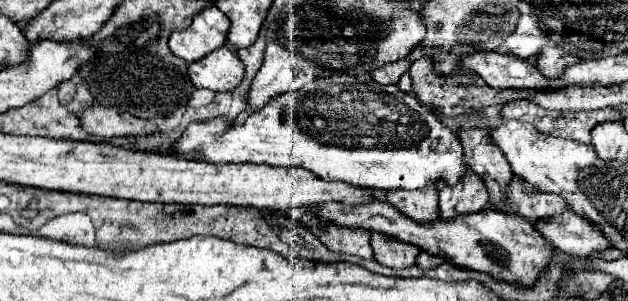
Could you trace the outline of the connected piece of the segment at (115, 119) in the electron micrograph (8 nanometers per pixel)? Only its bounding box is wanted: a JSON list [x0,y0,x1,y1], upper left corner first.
[81,105,159,137]

